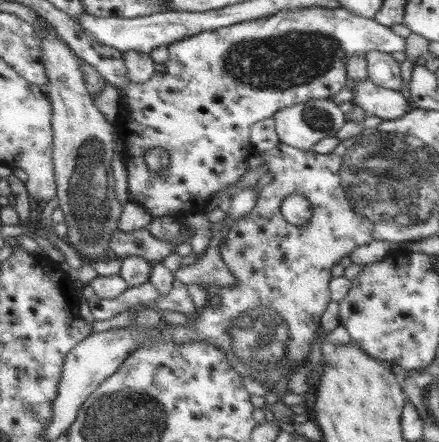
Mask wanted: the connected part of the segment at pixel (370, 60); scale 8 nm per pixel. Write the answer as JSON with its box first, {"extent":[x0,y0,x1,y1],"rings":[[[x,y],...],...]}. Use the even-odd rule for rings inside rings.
{"extent":[364,51,403,91],"rings":[[[370,51],[364,55],[367,78],[377,87],[399,91],[403,81],[399,77],[398,63],[387,53]]]}

